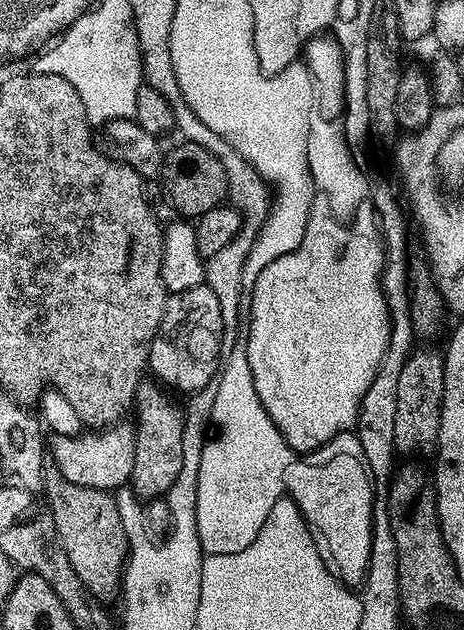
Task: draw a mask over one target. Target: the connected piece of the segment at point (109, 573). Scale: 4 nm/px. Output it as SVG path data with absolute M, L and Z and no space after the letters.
M54 463L46 466L45 473L48 473L43 481L43 489L47 492L46 504L53 515L61 547L69 555L69 563L73 563L73 571L77 571L77 579L81 579L94 597L106 599L114 593L116 596L121 589L128 547L114 496L102 489L77 487L77 483L69 483L69 479L59 474Z

